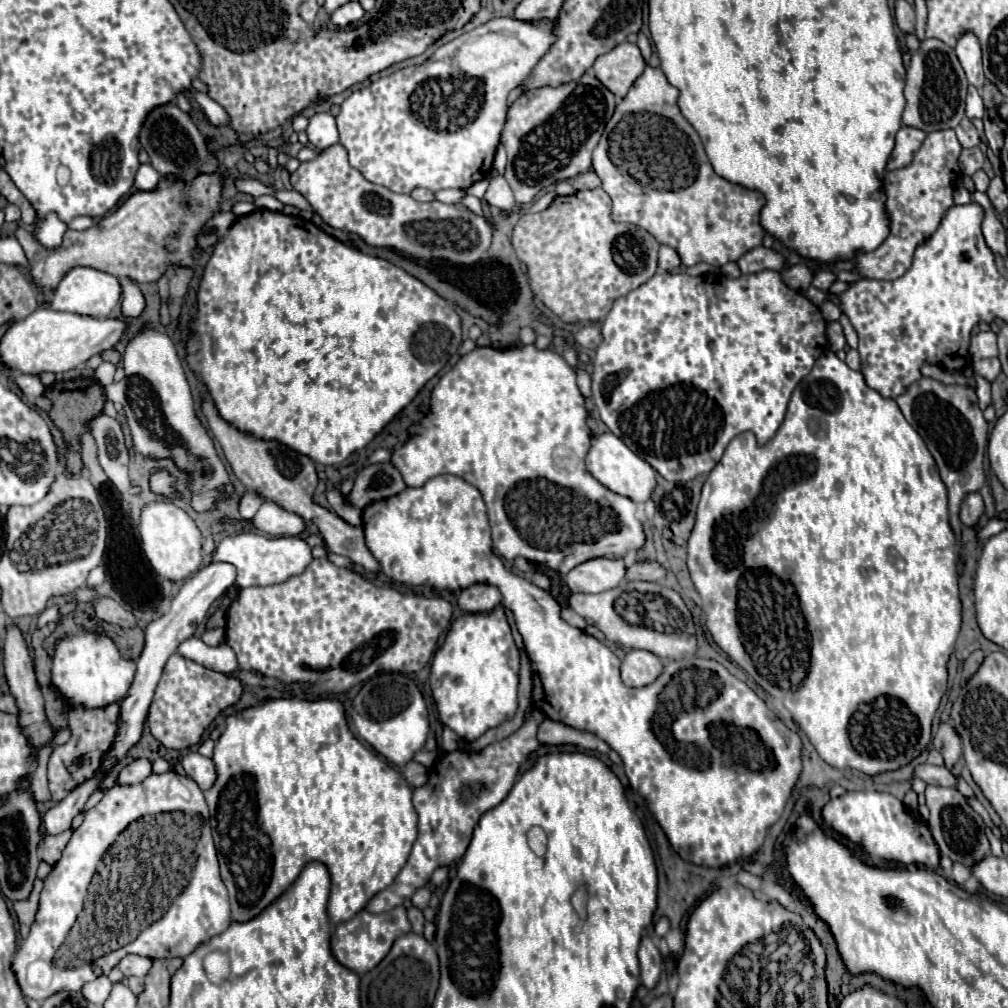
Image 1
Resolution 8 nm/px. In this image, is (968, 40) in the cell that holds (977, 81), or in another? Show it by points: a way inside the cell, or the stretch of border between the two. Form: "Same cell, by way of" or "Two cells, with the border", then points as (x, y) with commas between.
Same cell, by way of (971, 55)

